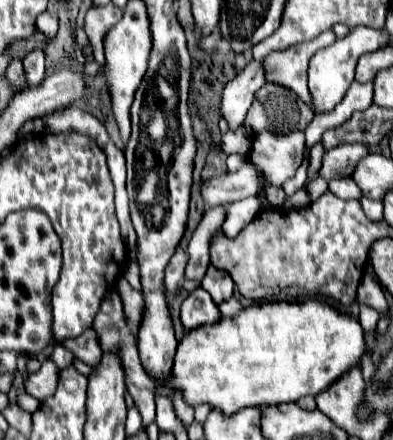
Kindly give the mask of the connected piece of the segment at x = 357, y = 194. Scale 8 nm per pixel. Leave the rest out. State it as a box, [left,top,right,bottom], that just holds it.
[329,178,361,200]

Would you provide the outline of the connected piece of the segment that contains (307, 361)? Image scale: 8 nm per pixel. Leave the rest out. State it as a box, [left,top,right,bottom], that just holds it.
[155,302,363,418]

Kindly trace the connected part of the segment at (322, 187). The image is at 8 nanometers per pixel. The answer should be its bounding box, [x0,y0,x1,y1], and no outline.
[305,176,327,202]

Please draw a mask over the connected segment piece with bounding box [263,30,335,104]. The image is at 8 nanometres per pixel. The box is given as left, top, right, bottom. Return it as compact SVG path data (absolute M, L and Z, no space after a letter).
M325 30L321 36L295 44L293 48L285 48L281 52L273 52L263 60L265 80L277 82L289 90L293 90L301 100L309 104L309 90L307 90L307 68L311 56L321 50L323 46L331 46L335 42L335 34Z

